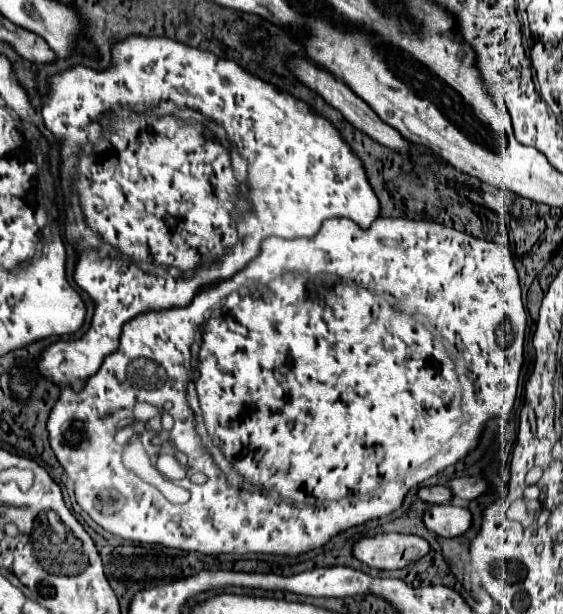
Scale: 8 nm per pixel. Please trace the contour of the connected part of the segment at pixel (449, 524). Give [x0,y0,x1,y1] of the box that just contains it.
[423,503,471,537]

